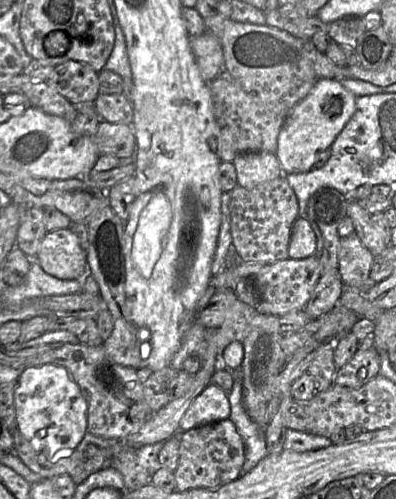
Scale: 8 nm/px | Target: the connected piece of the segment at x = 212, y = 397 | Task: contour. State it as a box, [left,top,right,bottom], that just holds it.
[180,383,229,431]

